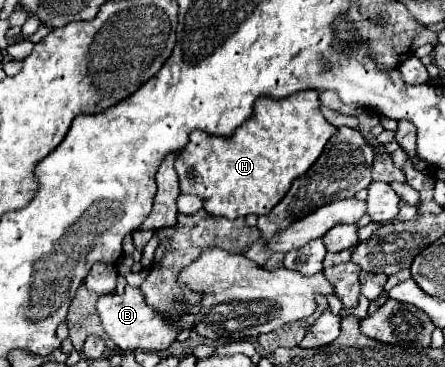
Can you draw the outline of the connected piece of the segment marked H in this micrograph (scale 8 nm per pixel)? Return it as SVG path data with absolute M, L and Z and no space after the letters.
M298 91L278 101L260 97L252 117L230 137L216 137L200 129L190 133L188 145L176 159L180 191L198 195L210 215L236 219L250 213L270 213L290 189L292 179L304 175L320 157L334 131L336 129L320 113L318 91Z

